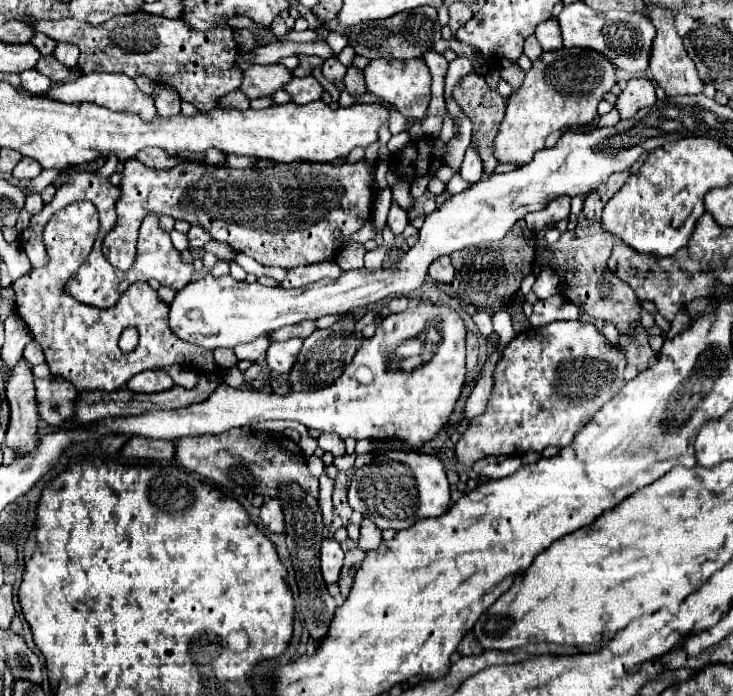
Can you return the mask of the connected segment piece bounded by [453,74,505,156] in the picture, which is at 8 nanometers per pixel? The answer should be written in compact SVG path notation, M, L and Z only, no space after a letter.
M477 74L463 78L461 84L453 90L453 98L461 106L461 110L469 116L469 120L473 122L471 142L473 144L485 144L485 148L481 148L481 156L483 156L483 152L493 152L493 148L487 148L487 146L493 146L493 140L497 136L497 128L505 116L505 98L499 96L495 90L489 90L485 80Z

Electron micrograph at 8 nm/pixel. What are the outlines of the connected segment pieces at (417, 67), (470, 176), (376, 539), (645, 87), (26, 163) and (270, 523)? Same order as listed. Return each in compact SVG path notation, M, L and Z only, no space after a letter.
M423 58L417 60L371 60L365 66L365 86L371 94L387 100L405 118L419 120L425 116L431 96L431 74Z
M469 146L467 154L465 154L465 160L463 160L463 166L461 166L461 172L463 180L467 180L469 184L475 184L483 178L483 166L481 166L481 158L477 154L477 148L475 146Z
M363 520L361 522L361 534L359 534L359 542L357 542L363 550L373 550L381 544L381 530L371 522L371 520Z
M631 78L627 88L617 98L617 110L621 118L631 118L639 108L655 104L655 84L647 78Z
M21 158L21 162L13 168L13 176L21 182L27 182L27 180L35 178L39 172L41 172L41 166L33 158Z
M269 498L269 500L261 506L259 518L261 518L261 522L263 522L271 532L283 532L283 530L285 530L283 508L281 508L281 504L279 504L277 498Z

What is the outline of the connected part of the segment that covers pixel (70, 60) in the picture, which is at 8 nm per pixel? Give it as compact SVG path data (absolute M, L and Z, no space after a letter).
M57 44L53 56L55 56L61 64L73 68L73 66L77 64L77 58L79 58L79 48L73 46L73 44Z

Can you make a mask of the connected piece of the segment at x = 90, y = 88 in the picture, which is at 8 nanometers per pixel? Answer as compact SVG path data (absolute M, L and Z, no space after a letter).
M91 72L91 74L83 74L79 78L75 78L73 82L65 82L65 84L57 84L51 86L49 92L45 94L45 98L49 100L61 100L67 104L79 104L79 102L95 102L99 106L105 106L109 110L115 112L133 112L135 116L141 116L141 120L149 122L149 120L157 120L159 112L155 108L155 102L151 96L145 96L133 78L125 76L125 74L107 74L107 72Z

